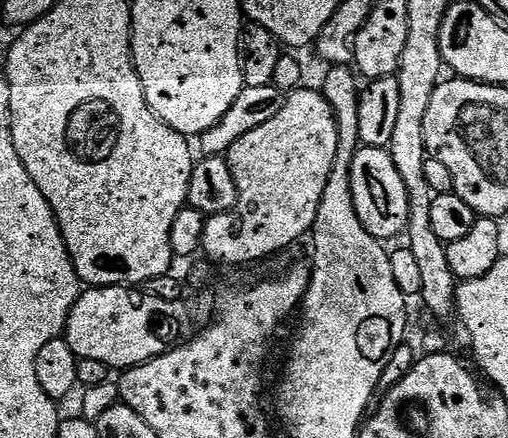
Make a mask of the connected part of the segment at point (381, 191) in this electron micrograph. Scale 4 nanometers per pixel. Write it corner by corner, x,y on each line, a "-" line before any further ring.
362,146
354,153
350,175
352,200
356,204
356,216
360,216
360,224
364,224
366,231
379,240
398,237
401,239
406,232
410,205
404,180
400,180
400,172
396,172
396,164
392,164
389,149

